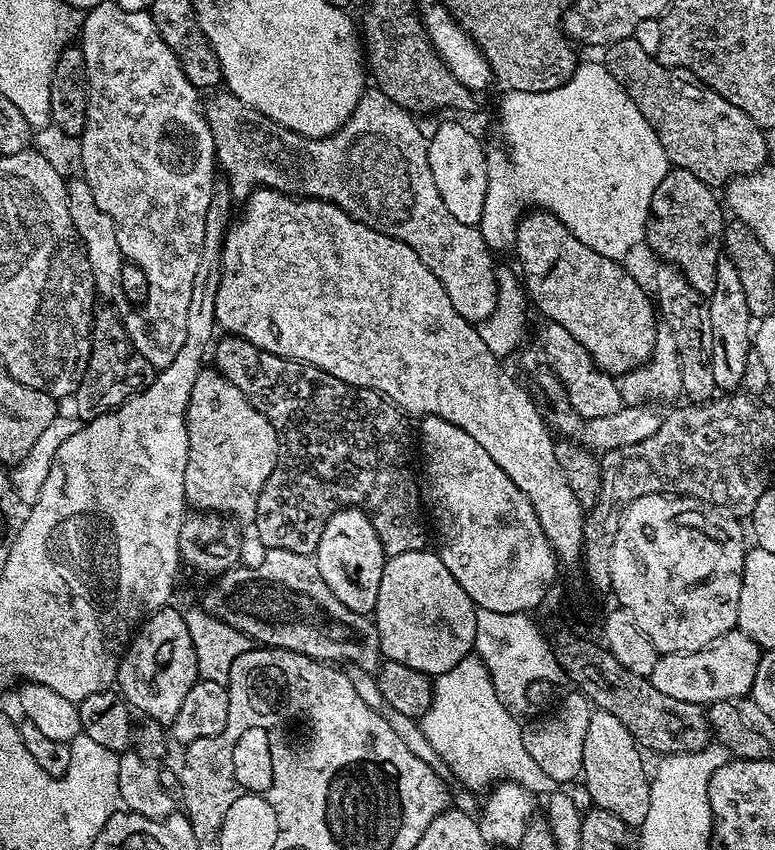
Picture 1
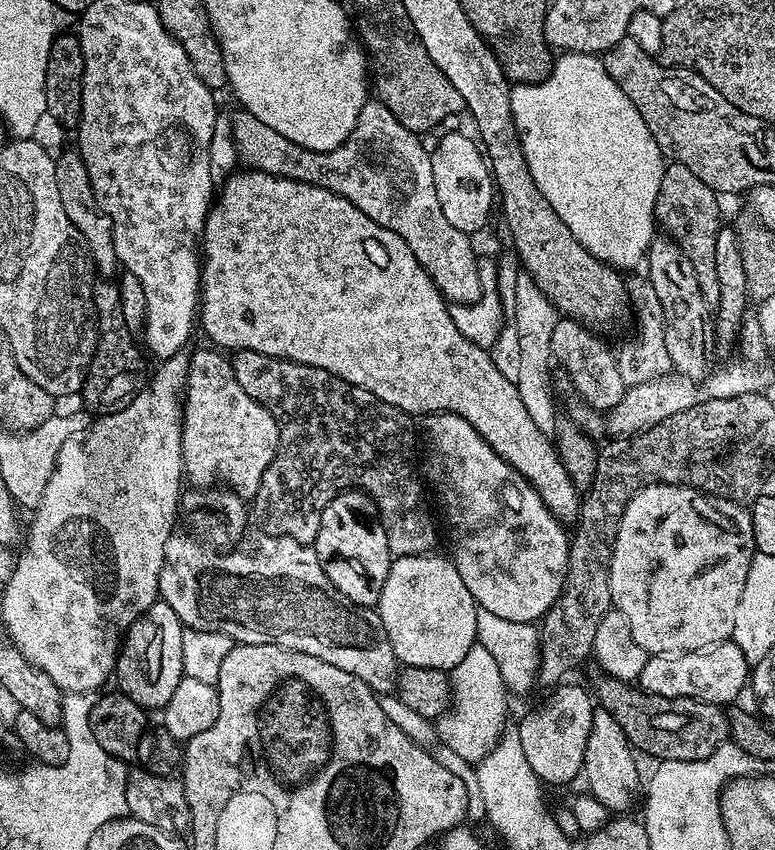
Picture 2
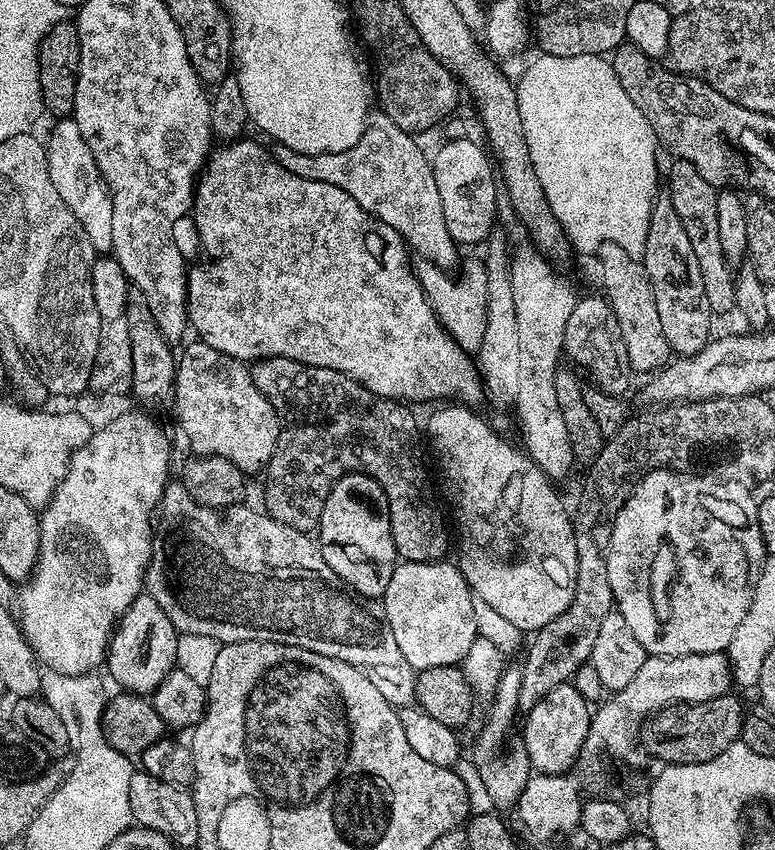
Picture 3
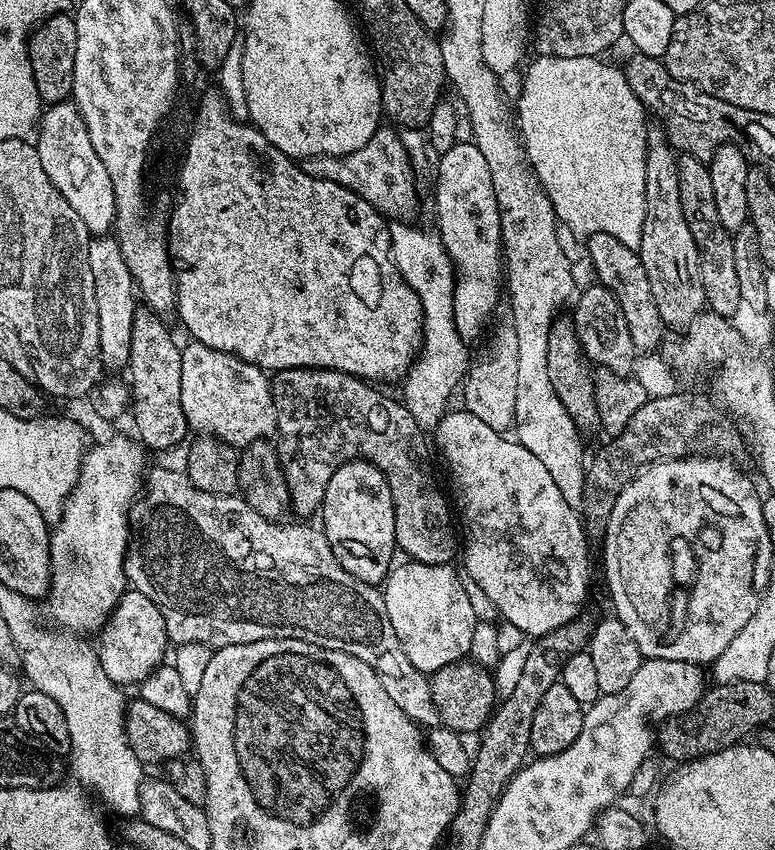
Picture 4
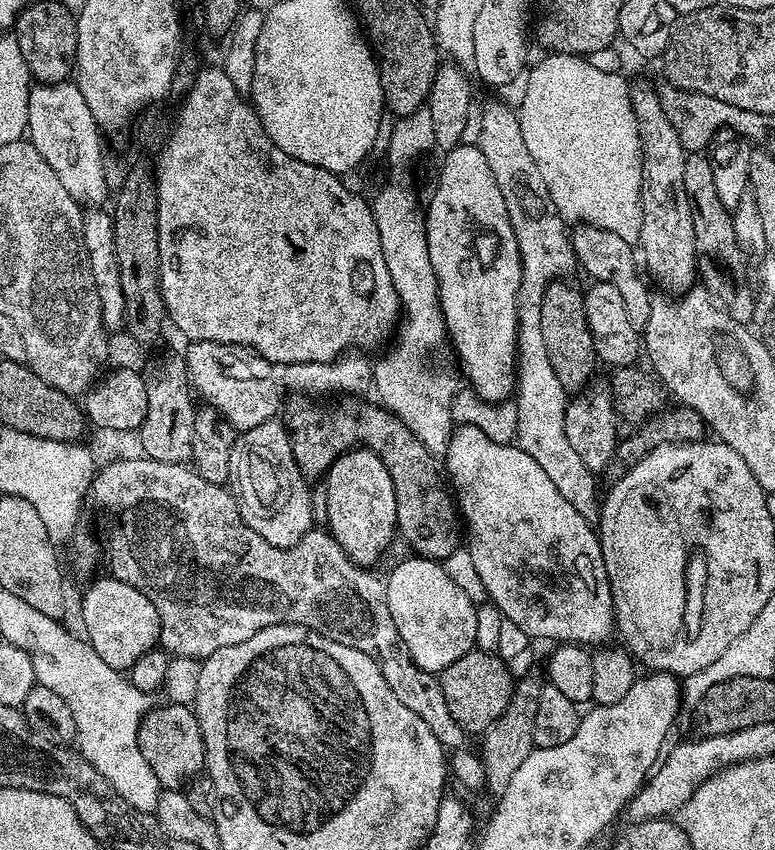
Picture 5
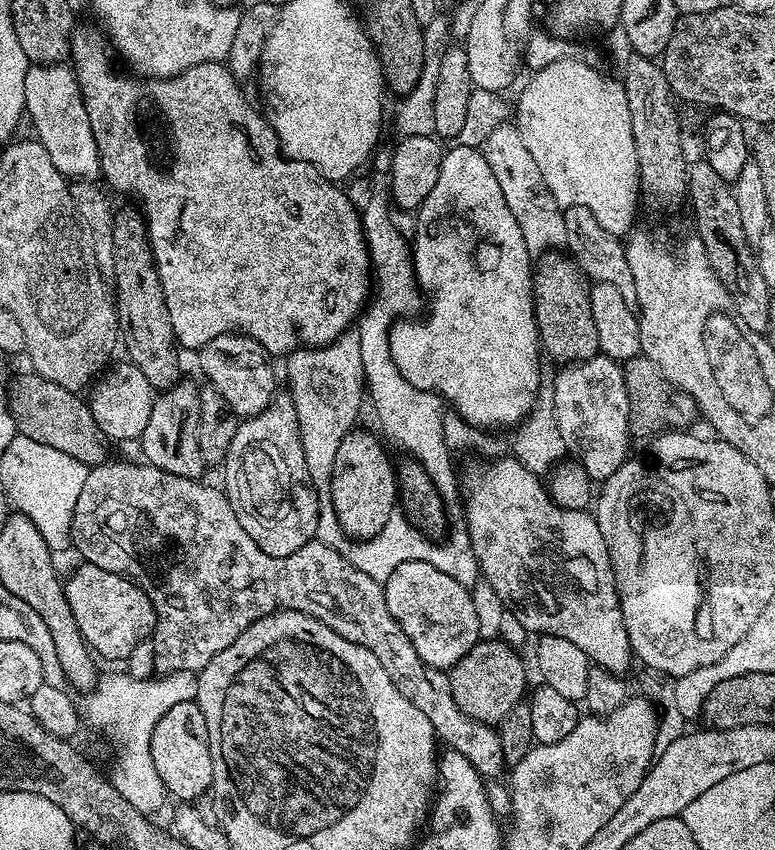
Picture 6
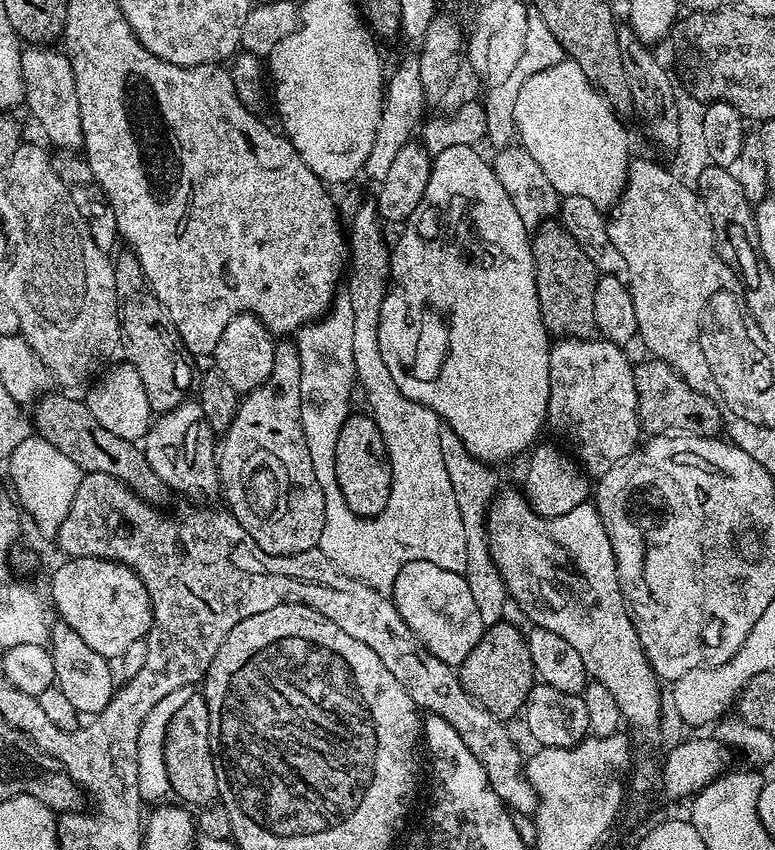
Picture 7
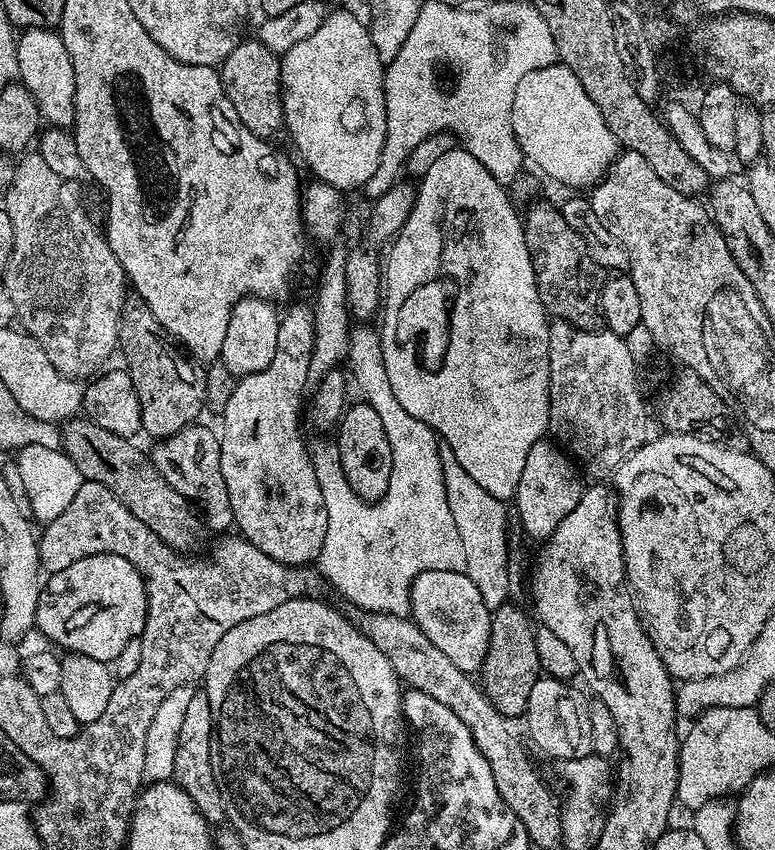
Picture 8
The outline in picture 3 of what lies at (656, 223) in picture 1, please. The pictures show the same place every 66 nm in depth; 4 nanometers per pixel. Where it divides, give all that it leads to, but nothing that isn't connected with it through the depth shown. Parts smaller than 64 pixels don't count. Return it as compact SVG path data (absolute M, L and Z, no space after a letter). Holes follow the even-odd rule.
M673 159L672 165L666 168L666 195L672 199L678 218L682 218L682 226L686 234L690 234L690 242L694 246L694 254L702 270L702 286L706 294L706 302L710 302L710 310L717 317L724 316L735 309L734 290L736 281L734 272L723 256L721 239L718 238L718 206L716 205L717 189L690 162Z

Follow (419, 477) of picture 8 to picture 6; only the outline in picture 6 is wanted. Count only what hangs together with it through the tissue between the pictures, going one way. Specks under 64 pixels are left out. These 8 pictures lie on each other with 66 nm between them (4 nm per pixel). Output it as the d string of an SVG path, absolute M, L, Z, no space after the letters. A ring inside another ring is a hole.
M375 189L369 203L361 209L364 240L373 270L374 295L360 314L356 329L360 336L360 349L365 387L378 416L383 435L396 442L407 455L419 461L430 474L435 488L445 505L456 500L456 472L452 462L452 449L445 440L443 425L446 404L439 393L422 391L410 385L398 370L387 346L387 333L397 318L417 315L424 306L424 298L416 280L412 264L409 239L392 222L392 203L387 191ZM308 448L306 470L310 470L312 489L318 494L317 540L321 540L326 546L341 552L353 566L362 570L362 574L381 582L388 580L390 574L394 574L394 570L398 570L398 566L402 562L425 560L430 562L430 566L438 566L438 570L442 570L442 574L450 574L450 578L454 578L454 582L458 582L463 588L470 590L478 583L482 576L480 563L476 561L474 546L470 542L467 527L453 527L447 533L446 538L437 542L420 532L403 511L397 510L390 514L390 522L386 522L386 526L382 526L382 530L378 530L378 534L367 537L367 539L348 537L340 529L340 523L334 514L334 502L330 494L333 466L334 459L332 459L332 452L328 452L328 448Z

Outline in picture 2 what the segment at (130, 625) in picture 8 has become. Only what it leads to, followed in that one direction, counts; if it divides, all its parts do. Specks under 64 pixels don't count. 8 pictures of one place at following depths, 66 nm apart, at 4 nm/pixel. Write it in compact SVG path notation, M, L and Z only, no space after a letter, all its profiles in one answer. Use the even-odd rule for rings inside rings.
M157 602L148 607L145 612L124 633L124 639L120 646L120 655L116 658L116 670L114 680L119 691L129 696L134 702L138 702L145 710L163 710L174 698L178 690L180 680L186 674L184 666L184 651L182 650L182 634L186 631L184 624L170 610L170 606L163 602Z

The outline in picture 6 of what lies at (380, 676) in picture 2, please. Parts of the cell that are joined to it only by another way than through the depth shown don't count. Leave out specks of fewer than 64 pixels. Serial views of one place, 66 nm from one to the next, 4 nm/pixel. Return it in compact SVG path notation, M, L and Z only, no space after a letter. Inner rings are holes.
M112 458L107 464L89 467L82 495L74 505L72 546L83 563L110 570L110 574L126 576L148 595L156 611L156 631L150 639L156 651L156 666L161 673L199 674L210 658L226 650L226 646L230 646L234 638L238 638L238 634L245 632L255 620L281 610L301 612L330 626L334 634L342 634L342 638L358 646L366 646L366 650L382 662L382 670L390 674L400 693L410 698L410 702L414 702L414 706L430 718L437 737L447 747L458 750L462 758L478 770L481 778L491 782L504 776L506 761L499 731L493 725L478 722L458 710L458 702L454 702L454 694L450 694L447 671L431 668L418 658L414 642L406 638L402 626L386 606L381 581L362 574L362 570L353 566L341 552L326 546L321 540L314 539L287 554L273 554L259 548L254 538L242 530L238 514L234 514L227 496L219 487L211 488L200 480L158 470L147 462L139 463L127 464L124 460Z

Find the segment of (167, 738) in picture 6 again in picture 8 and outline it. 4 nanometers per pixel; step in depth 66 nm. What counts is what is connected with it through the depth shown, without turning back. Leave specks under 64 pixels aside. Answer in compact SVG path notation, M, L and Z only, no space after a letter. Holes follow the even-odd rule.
M193 691L190 703L186 705L186 715L182 721L182 730L178 734L178 750L174 750L174 783L186 794L209 825L220 826L225 823L224 799L214 774L212 765L212 711L210 698L204 691Z

